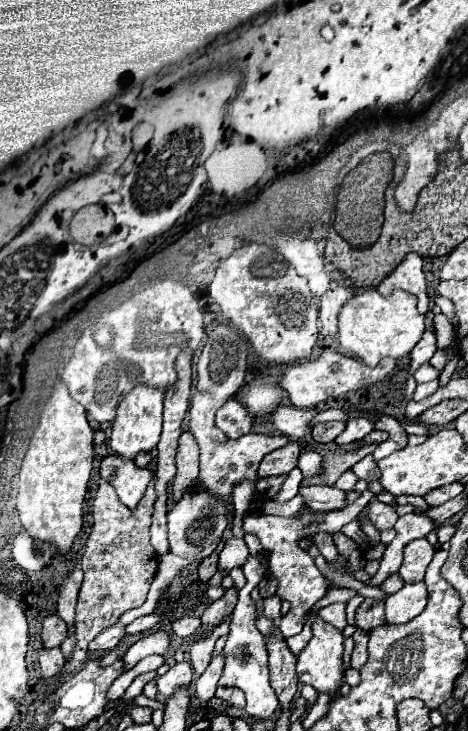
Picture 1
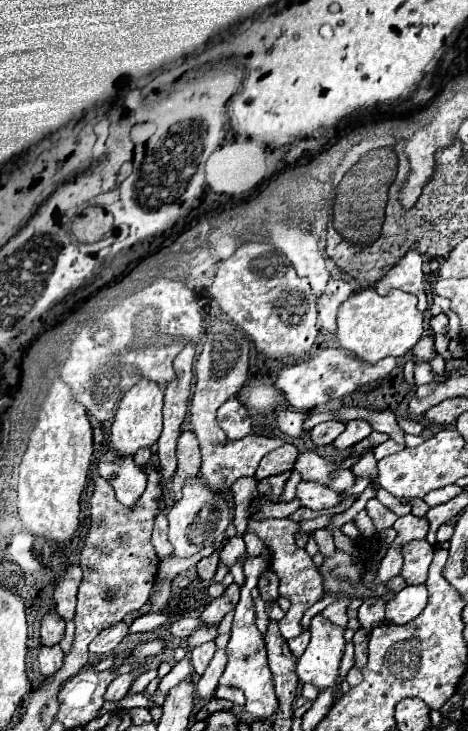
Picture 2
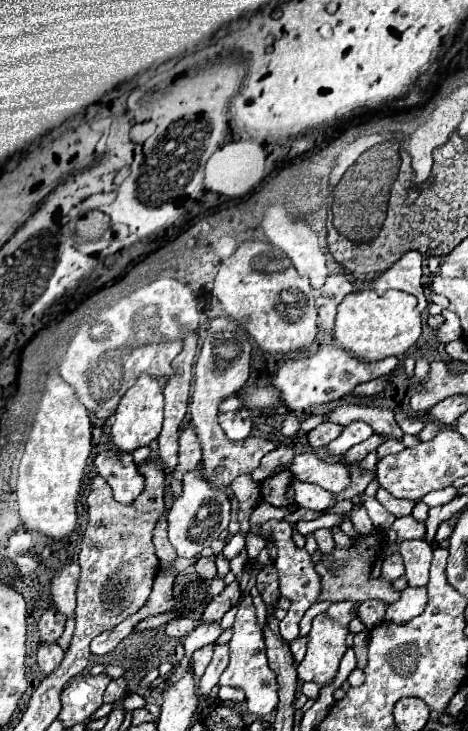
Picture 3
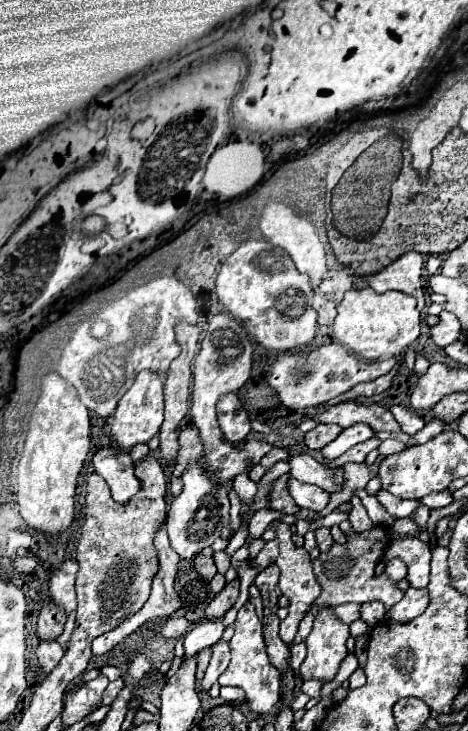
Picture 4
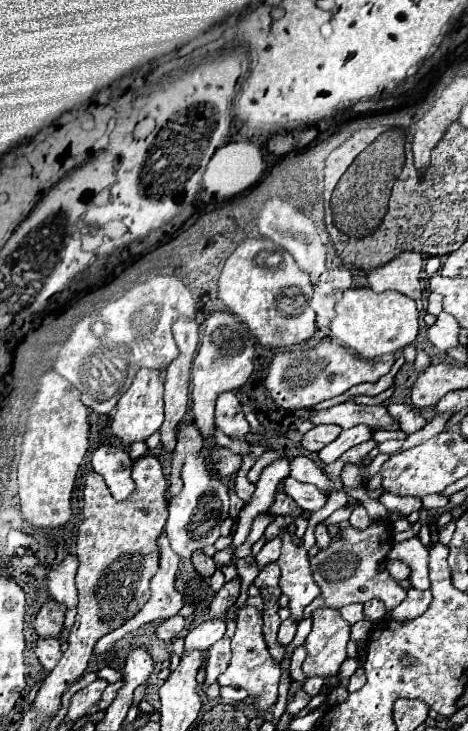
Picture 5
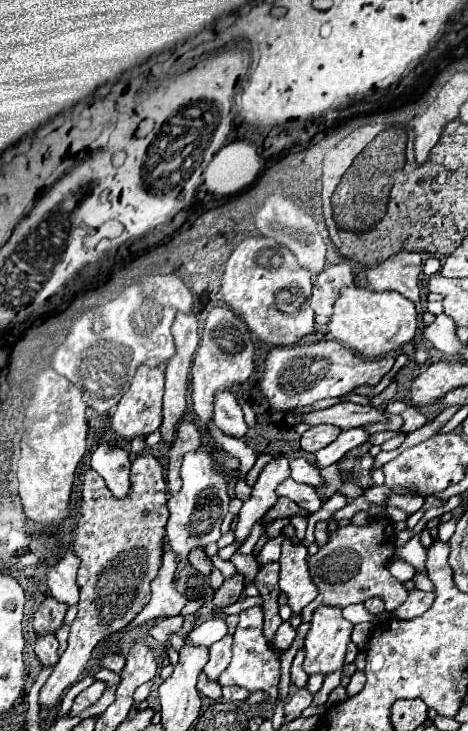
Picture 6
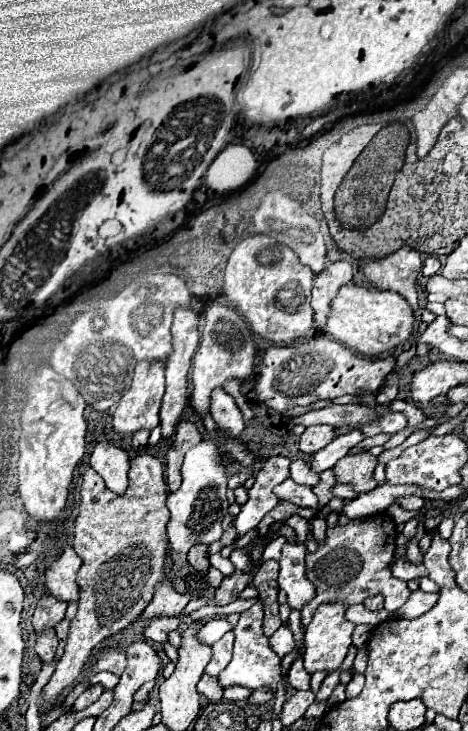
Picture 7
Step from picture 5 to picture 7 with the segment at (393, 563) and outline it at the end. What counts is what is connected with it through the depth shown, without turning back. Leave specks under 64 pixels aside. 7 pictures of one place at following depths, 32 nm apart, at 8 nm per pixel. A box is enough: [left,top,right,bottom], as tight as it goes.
[394,560,426,582]

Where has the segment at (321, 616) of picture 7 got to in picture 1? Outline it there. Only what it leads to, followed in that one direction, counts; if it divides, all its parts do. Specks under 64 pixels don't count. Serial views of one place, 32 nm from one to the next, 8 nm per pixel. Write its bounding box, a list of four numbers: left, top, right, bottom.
[296,618,344,694]

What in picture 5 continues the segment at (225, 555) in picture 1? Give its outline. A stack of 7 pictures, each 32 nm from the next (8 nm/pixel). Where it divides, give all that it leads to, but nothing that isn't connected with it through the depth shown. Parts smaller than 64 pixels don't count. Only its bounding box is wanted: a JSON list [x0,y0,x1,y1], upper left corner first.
[230,458,290,548]

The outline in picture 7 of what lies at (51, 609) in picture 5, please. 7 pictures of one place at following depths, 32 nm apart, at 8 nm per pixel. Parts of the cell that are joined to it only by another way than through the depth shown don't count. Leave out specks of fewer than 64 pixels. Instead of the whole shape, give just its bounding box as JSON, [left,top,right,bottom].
[32,596,66,632]

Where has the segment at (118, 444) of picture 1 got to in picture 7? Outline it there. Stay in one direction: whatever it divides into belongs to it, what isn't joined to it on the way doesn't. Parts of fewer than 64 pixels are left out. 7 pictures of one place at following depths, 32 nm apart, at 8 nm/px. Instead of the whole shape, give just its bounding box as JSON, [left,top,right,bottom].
[112,360,164,436]

